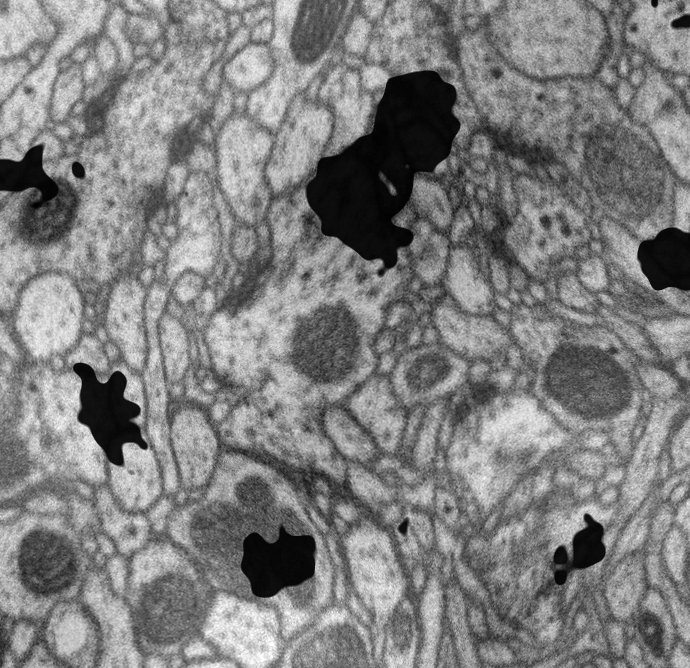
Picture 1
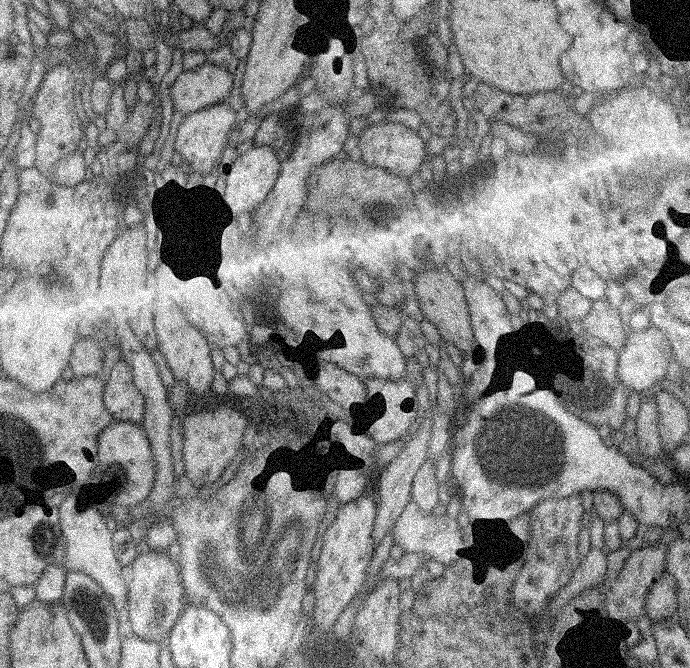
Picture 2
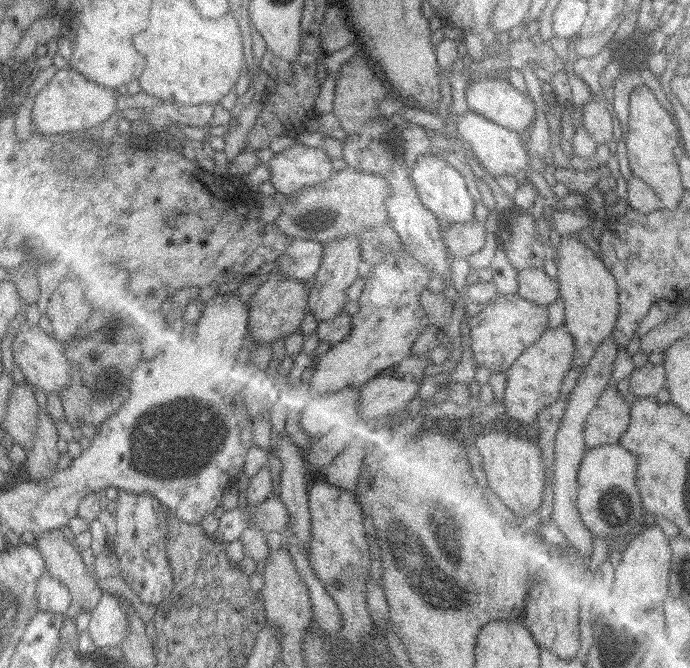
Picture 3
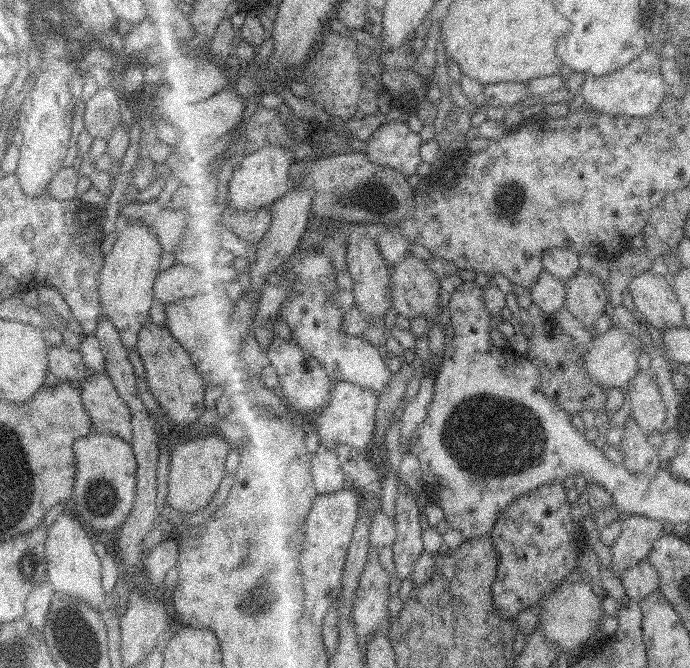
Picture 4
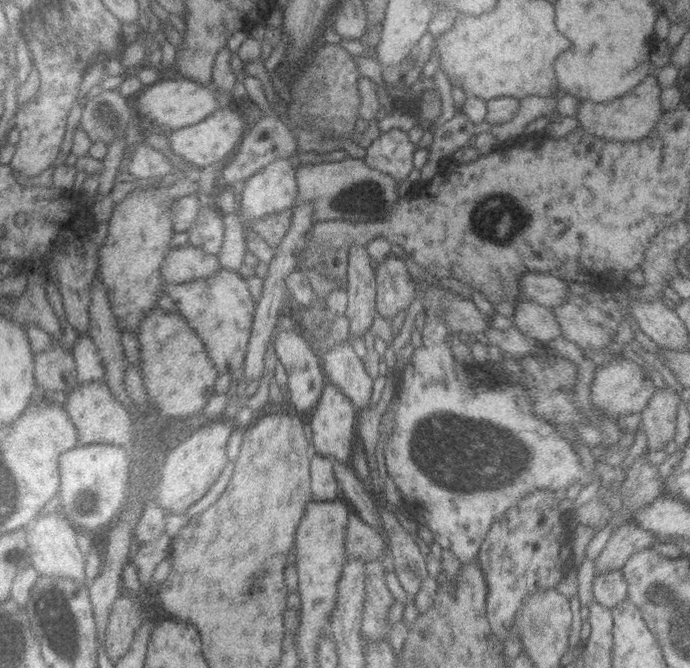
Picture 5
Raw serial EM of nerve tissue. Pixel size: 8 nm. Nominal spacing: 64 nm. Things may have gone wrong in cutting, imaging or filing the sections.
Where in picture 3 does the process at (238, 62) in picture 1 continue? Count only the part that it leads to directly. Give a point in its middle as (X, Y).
(501, 103)

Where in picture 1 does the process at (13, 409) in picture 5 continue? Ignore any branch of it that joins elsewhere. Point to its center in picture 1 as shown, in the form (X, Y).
(50, 315)

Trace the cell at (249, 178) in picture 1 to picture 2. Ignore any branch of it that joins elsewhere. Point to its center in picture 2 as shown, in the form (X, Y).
(201, 138)

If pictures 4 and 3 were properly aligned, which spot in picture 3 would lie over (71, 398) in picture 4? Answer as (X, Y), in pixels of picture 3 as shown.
(645, 415)

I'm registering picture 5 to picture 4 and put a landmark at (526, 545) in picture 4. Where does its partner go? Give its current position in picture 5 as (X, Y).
(517, 558)

